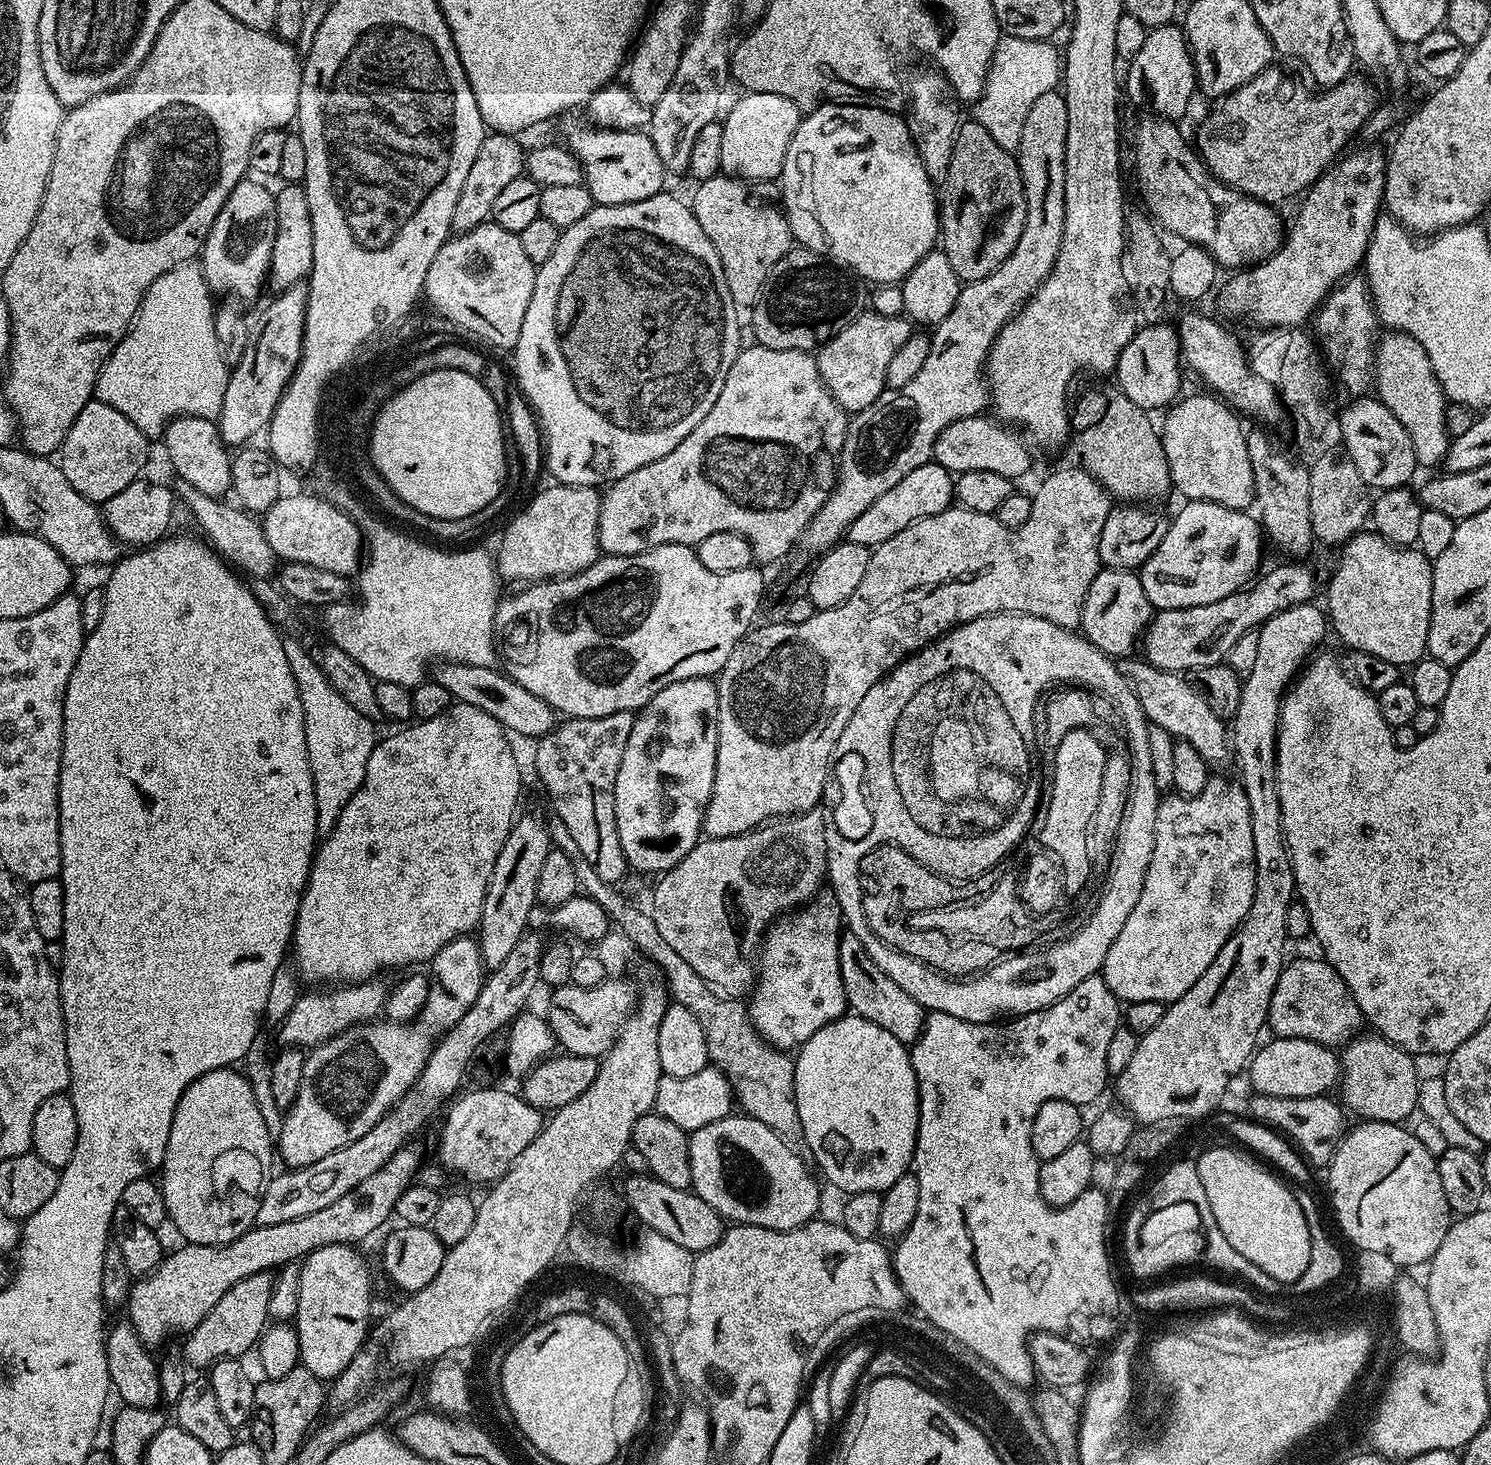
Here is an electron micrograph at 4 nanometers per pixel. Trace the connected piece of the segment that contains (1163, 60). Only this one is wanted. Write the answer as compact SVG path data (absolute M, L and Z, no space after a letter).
M1171 23L1151 29L1146 42L1142 42L1142 50L1138 50L1138 54L1127 68L1126 96L1129 96L1138 107L1144 108L1140 110L1147 110L1173 122L1179 121L1179 116L1187 114L1188 107L1192 104L1192 95L1197 95L1198 89L1196 67L1183 27Z

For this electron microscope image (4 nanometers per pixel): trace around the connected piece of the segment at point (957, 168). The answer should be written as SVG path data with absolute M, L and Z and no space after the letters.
M965 119L957 130L953 154L950 156L948 181L943 184L942 203L938 211L942 250L946 258L950 258L950 266L954 266L954 274L958 274L962 282L981 280L994 274L994 270L998 270L998 266L1010 258L1014 246L1018 246L1018 238L1022 238L1022 226L1026 222L1026 198L1017 157L1002 150L1002 146L998 146L998 142L994 142L994 138L990 138L987 130L975 119Z

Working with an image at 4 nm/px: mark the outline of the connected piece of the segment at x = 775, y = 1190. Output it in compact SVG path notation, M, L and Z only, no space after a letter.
M733 1114L718 1122L710 1122L710 1126L702 1126L690 1133L688 1149L691 1191L702 1198L706 1206L710 1206L721 1218L733 1225L749 1224L785 1232L807 1224L819 1213L816 1211L820 1208L820 1188L812 1177L813 1169L804 1165L804 1160L795 1147L787 1144L778 1133L753 1117Z

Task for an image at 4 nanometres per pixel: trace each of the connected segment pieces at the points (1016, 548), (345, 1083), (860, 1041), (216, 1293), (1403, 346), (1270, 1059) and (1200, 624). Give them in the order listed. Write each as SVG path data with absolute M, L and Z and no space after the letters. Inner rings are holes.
M1079 466L1060 468L1052 472L1040 484L1040 489L1032 496L1030 519L1017 528L1007 528L998 522L991 512L975 512L969 508L953 506L942 510L942 514L934 514L930 518L922 518L906 530L894 534L894 538L886 538L877 548L872 549L870 566L866 566L866 575L858 590L842 602L842 606L819 609L807 622L801 624L768 624L765 628L753 627L748 635L736 645L726 666L718 673L716 693L718 694L718 726L716 727L716 769L714 770L714 786L710 794L708 808L704 812L703 835L708 838L730 838L743 832L751 832L781 816L795 816L798 812L808 812L821 802L824 783L829 783L830 769L834 764L838 738L842 738L842 730L846 730L846 722L854 718L854 710L858 710L858 702L866 698L866 690L874 686L882 677L887 676L902 660L907 660L914 652L939 640L945 632L950 632L960 624L977 620L980 616L990 616L998 612L1019 612L1021 616L1037 616L1046 622L1054 622L1054 626L1080 628L1082 606L1086 602L1086 590L1090 590L1090 582L1101 570L1098 554L1098 538L1102 538L1102 526L1106 523L1106 514L1114 507L1113 497L1096 479Z
M471 935L459 936L442 946L439 954L432 957L430 967L432 976L430 975L428 997L415 1020L407 1024L356 1024L344 1032L337 1032L305 1055L302 1082L298 1084L298 1094L294 1102L284 1112L284 1125L278 1137L279 1159L281 1156L289 1169L302 1168L318 1162L332 1151L341 1150L362 1138L414 1086L438 1039L474 1006L485 982L486 969L480 960L479 943Z
M845 1014L840 1019L822 1026L818 1034L814 1034L809 1040L800 1045L794 1056L796 1073L794 1074L794 1090L796 1091L798 1115L801 1118L802 1130L804 1131L804 1144L812 1151L812 1156L816 1159L815 1167L824 1171L824 1176L836 1188L841 1188L844 1194L854 1192L879 1192L883 1193L898 1178L909 1175L914 1164L916 1154L916 1135L918 1134L918 1122L920 1121L920 1095L916 1085L916 1075L909 1049L894 1034L889 1034L887 1030L882 1030L882 1026L874 1026L866 1018L855 1014Z
M411 1146L397 1150L388 1162L336 1202L314 1214L272 1226L255 1225L242 1238L229 1244L202 1246L185 1243L177 1252L169 1251L160 1264L132 1284L126 1301L126 1319L138 1338L156 1350L171 1332L187 1333L196 1328L218 1298L242 1278L259 1272L272 1272L310 1255L316 1248L331 1244L359 1245L359 1240L372 1236L384 1223L393 1219L401 1194L417 1179L420 1156ZM416 1176L416 1177L415 1177Z
M1399 330L1387 334L1389 336L1381 335L1375 346L1375 395L1388 407L1390 414L1402 422L1406 434L1410 434L1417 465L1432 468L1439 465L1448 452L1450 437L1446 430L1446 414L1449 401L1434 374L1430 354L1422 350L1422 342Z
M1277 1036L1269 1041L1269 1044L1261 1043L1257 1047L1246 1069L1253 1093L1278 1098L1310 1098L1331 1093L1331 1088L1333 1091L1337 1087L1338 1056L1333 1049L1306 1038Z
M1284 562L1277 568L1265 571L1251 586L1230 594L1218 602L1210 602L1206 606L1190 606L1189 608L1166 608L1157 611L1144 629L1142 648L1144 644L1143 659L1154 667L1163 671L1190 674L1202 666L1214 666L1227 661L1232 648L1241 643L1244 635L1255 633L1261 624L1266 623L1274 614L1288 610L1290 606L1309 603L1316 592L1316 576L1308 562Z

